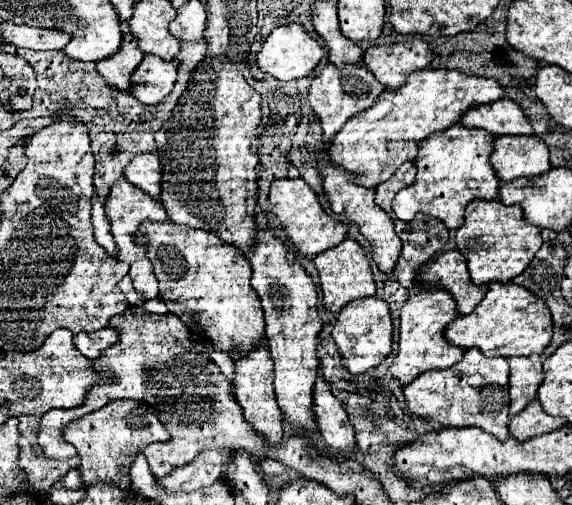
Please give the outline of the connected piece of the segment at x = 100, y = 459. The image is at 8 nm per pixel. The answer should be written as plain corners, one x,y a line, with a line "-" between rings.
111,400
103,408
69,422
63,428
63,440
73,444
81,456
79,472
83,488
93,484
113,484
117,488
129,488
129,466
135,456
153,442
167,442
169,434
161,426
157,412
139,400

